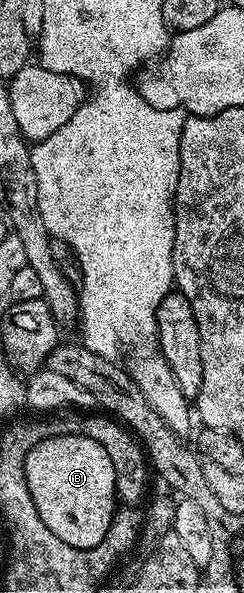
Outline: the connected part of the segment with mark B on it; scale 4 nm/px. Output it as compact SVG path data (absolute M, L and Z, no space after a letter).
M58 439L37 447L37 451L29 455L27 489L31 489L31 495L35 497L35 507L41 508L49 527L57 535L61 535L61 538L69 540L69 543L78 543L78 546L89 546L100 539L109 521L110 511L117 511L119 507L115 465L111 463L105 444L97 440L91 443L88 439Z

